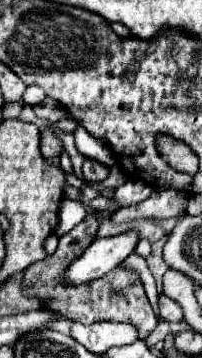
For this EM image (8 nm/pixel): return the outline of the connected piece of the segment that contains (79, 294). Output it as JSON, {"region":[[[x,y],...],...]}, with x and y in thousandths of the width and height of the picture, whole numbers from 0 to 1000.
{"region":[[[366,634],[356,645],[337,645],[317,656],[317,668],[297,668],[277,707],[238,712],[228,723],[208,723],[198,735],[168,735],[158,746],[139,746],[119,757],[119,774],[139,791],[168,796],[158,813],[139,813],[139,824],[168,824],[198,835],[198,846],[218,858],[248,858],[267,869],[297,869],[317,885],[356,891],[356,897],[406,897],[406,902],[465,902],[465,897],[624,897],[683,913],[693,925],[693,947],[723,947],[723,936],[762,919],[762,908],[782,902],[782,885],[752,869],[752,852],[713,818],[713,802],[693,796],[693,774],[663,757],[634,751],[554,751],[535,768],[446,785],[426,796],[386,796],[386,802],[287,802],[307,763],[327,757],[327,746],[396,718],[426,690],[455,679],[455,662],[475,651],[485,634]]]}

